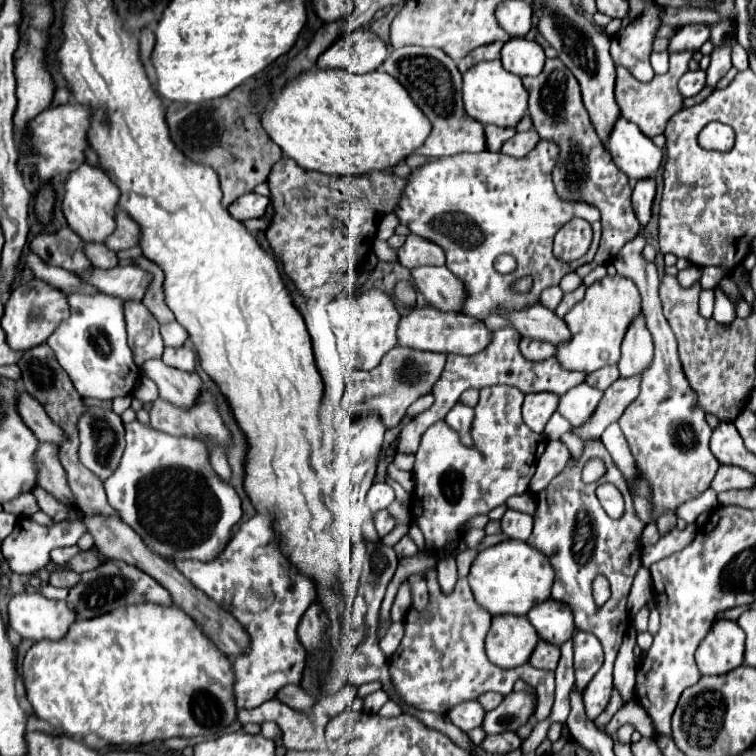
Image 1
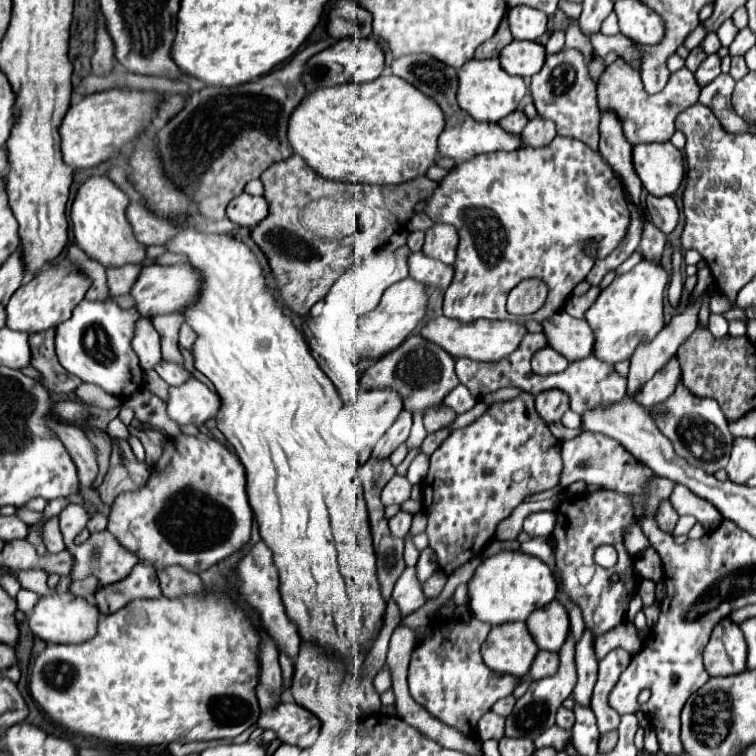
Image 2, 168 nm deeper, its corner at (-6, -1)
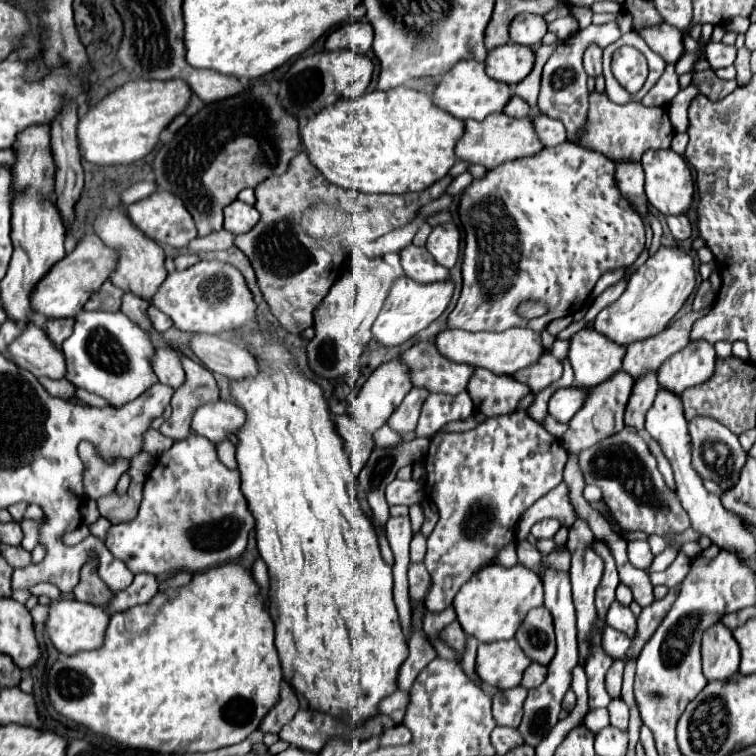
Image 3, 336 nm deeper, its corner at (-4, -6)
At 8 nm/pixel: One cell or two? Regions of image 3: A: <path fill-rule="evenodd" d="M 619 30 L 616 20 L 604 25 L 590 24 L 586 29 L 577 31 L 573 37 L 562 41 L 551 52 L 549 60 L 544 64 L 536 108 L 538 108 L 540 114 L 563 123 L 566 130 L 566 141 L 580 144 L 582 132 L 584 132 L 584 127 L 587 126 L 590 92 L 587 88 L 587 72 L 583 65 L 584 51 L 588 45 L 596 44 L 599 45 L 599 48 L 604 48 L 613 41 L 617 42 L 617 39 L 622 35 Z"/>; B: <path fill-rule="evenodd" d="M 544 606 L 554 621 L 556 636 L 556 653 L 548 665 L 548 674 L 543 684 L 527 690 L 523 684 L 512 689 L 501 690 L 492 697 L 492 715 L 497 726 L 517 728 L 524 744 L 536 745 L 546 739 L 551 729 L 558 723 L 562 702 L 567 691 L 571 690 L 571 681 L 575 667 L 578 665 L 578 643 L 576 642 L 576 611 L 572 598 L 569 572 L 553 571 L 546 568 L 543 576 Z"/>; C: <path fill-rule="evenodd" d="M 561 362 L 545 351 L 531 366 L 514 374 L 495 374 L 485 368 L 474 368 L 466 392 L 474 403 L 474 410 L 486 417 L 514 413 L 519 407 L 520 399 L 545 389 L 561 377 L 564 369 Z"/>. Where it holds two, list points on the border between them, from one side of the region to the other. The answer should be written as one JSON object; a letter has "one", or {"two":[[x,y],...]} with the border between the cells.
{"A":"one","B":{"two":[[528,690],[523,700],[521,718],[515,727]]},"C":{"two":[[513,375],[524,382],[532,393]]}}

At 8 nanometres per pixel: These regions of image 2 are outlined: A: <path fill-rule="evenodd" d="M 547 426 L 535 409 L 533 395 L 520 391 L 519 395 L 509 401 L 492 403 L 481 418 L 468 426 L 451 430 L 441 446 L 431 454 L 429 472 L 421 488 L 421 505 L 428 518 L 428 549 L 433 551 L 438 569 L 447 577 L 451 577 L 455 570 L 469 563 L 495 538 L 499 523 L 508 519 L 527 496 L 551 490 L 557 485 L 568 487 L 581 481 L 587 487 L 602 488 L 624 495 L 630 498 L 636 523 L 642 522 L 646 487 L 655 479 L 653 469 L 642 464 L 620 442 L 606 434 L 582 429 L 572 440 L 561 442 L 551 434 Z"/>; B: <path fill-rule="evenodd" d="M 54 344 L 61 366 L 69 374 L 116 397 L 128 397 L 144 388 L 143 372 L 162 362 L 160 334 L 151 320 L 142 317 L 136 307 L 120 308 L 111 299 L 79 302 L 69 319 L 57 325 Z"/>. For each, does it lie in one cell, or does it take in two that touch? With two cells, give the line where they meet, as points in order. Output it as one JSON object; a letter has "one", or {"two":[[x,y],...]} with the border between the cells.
{"A":{"two":[[562,442],[560,449],[562,466],[557,481],[558,484]]},"B":{"two":[[142,317],[135,323],[130,343],[144,370]]}}

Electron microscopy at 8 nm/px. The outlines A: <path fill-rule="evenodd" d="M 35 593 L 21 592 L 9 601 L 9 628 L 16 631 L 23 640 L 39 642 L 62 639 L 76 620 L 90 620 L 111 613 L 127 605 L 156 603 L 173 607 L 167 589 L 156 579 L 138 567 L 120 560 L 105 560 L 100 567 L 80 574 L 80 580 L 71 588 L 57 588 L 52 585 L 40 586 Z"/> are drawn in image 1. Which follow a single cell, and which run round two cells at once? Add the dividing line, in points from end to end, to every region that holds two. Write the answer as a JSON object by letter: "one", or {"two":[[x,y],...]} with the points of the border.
{"A":{"two":[[37,592],[47,598],[62,600],[74,612],[76,619]]}}

